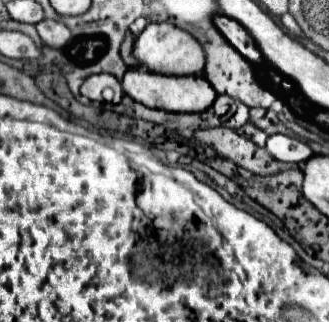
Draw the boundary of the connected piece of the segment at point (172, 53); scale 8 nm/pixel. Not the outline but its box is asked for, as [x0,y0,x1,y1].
[133,22,205,76]

